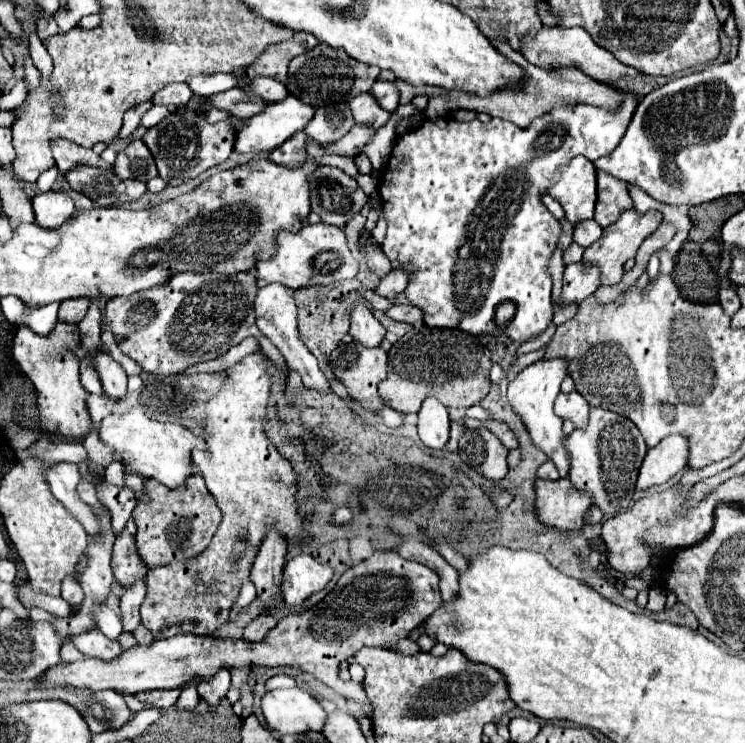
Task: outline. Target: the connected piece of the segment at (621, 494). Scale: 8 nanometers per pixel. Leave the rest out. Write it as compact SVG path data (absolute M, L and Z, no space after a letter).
M591 407L587 427L575 429L567 435L563 445L571 457L571 483L581 491L589 491L597 507L601 507L607 515L615 515L633 503L639 467L647 453L647 445L635 423L613 411Z

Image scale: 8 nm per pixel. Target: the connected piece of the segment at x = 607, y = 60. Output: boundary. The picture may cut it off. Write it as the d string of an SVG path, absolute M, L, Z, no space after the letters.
M541 27L535 35L525 35L521 49L519 49L533 65L539 65L543 69L561 69L561 67L577 67L581 69L585 75L589 75L591 79L597 79L599 83L611 83L615 79L623 79L623 77L635 77L639 75L637 69L623 65L621 61L617 61L609 51L601 49L591 35L581 29L581 27Z

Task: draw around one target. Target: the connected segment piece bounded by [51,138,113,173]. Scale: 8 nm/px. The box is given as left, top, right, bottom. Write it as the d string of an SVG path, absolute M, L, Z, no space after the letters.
M57 138L51 144L52 154L59 171L67 173L77 165L91 165L99 169L113 169L113 165L105 163L92 148L85 148L76 143Z

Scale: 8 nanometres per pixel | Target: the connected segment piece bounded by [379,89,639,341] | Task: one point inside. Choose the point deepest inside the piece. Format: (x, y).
(462, 199)

